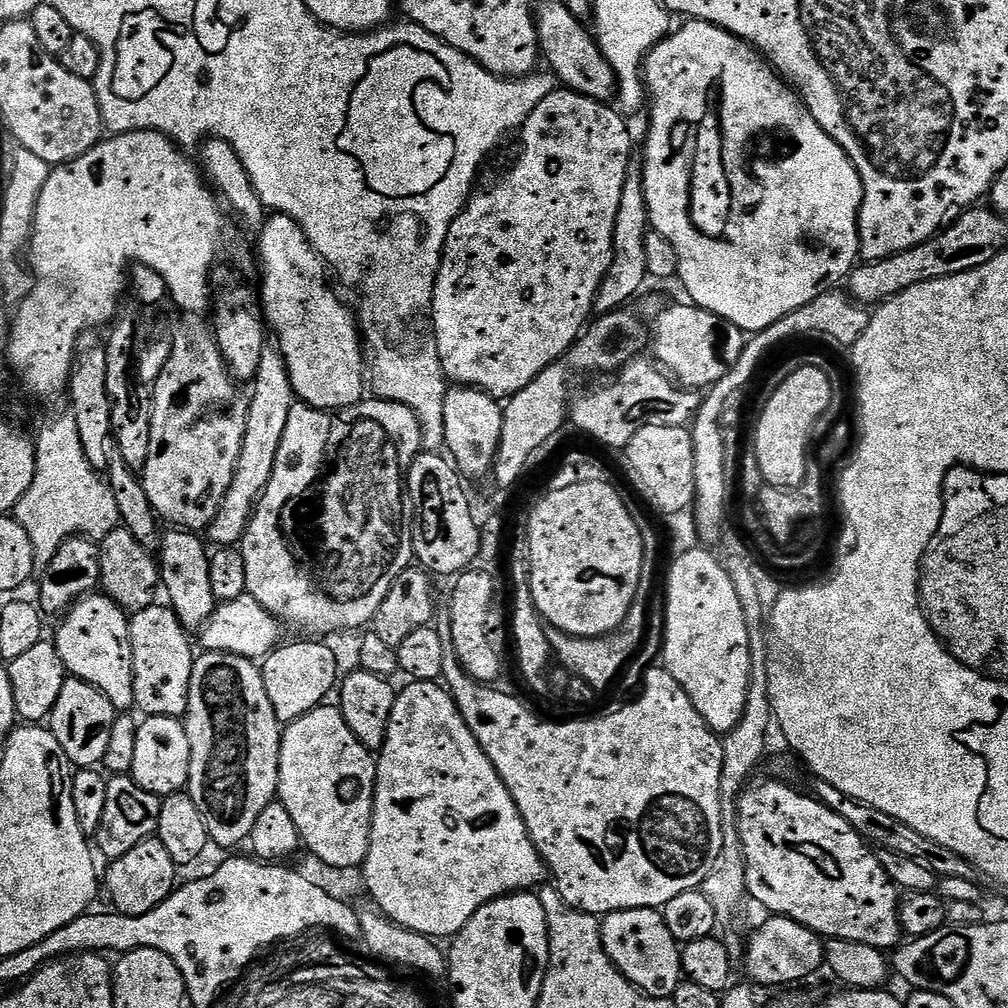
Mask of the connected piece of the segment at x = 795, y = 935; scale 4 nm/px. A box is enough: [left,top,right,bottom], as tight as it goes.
[743,914,825,989]

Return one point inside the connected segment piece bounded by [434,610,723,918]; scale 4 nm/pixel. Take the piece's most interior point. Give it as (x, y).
(624, 809)

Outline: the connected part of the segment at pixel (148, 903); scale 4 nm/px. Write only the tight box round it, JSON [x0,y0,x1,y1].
[102,838,178,916]

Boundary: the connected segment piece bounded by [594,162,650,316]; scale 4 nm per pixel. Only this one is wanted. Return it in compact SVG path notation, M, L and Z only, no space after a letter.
M640 162L629 163L626 182L622 186L622 202L618 206L618 218L614 218L614 246L610 270L598 286L594 305L596 316L605 316L608 312L621 311L640 292L644 280L649 279L646 270L646 234L650 231L648 207L644 193L644 165Z

